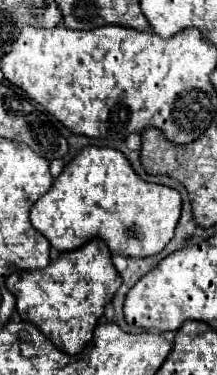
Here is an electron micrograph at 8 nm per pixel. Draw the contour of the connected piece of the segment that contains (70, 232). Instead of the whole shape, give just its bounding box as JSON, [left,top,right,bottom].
[30,147,180,257]

